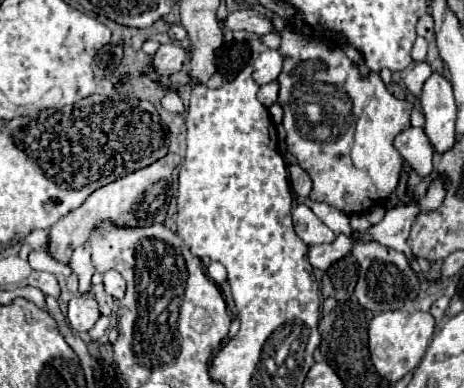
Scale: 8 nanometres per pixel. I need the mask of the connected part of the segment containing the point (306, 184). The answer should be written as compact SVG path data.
M289 165L289 179L291 179L291 187L297 197L301 199L309 197L313 183L311 183L311 177L299 165Z

